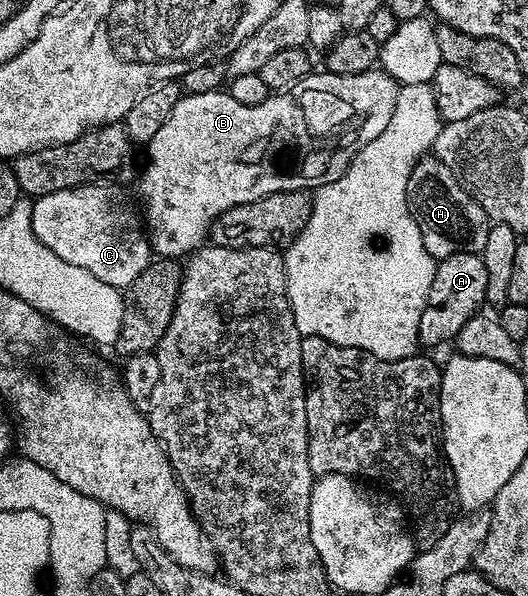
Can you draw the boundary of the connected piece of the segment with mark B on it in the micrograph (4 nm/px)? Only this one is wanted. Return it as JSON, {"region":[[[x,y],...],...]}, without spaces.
{"region":[[[377,67],[367,69],[365,73],[359,73],[358,75],[338,75],[327,71],[321,71],[321,73],[312,71],[307,76],[301,76],[295,83],[289,84],[283,92],[273,92],[265,101],[254,107],[246,107],[242,103],[238,103],[238,99],[231,97],[227,91],[203,93],[202,95],[194,95],[193,93],[181,95],[178,103],[174,103],[174,111],[170,111],[166,123],[162,123],[162,128],[154,134],[154,139],[148,141],[146,146],[148,162],[145,165],[143,162],[142,172],[138,177],[140,197],[144,200],[142,217],[146,222],[146,236],[151,244],[153,254],[164,259],[180,259],[180,256],[183,258],[185,255],[201,248],[209,236],[213,219],[222,215],[222,211],[226,211],[230,207],[238,207],[242,203],[254,203],[258,199],[282,191],[298,191],[299,189],[315,191],[321,185],[334,183],[334,179],[338,179],[338,175],[342,175],[342,171],[346,171],[346,167],[352,162],[357,151],[366,147],[366,143],[370,143],[370,139],[378,139],[378,135],[382,135],[382,131],[386,129],[391,116],[394,115],[399,86],[399,82],[395,81],[383,69]]]}

